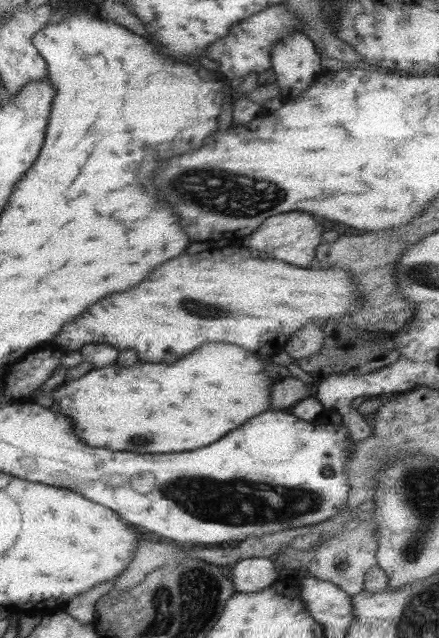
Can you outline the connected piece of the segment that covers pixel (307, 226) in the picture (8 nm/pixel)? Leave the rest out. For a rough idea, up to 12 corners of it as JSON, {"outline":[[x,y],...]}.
{"outline":[[291,211],[265,219],[243,245],[309,268],[323,227]]}

